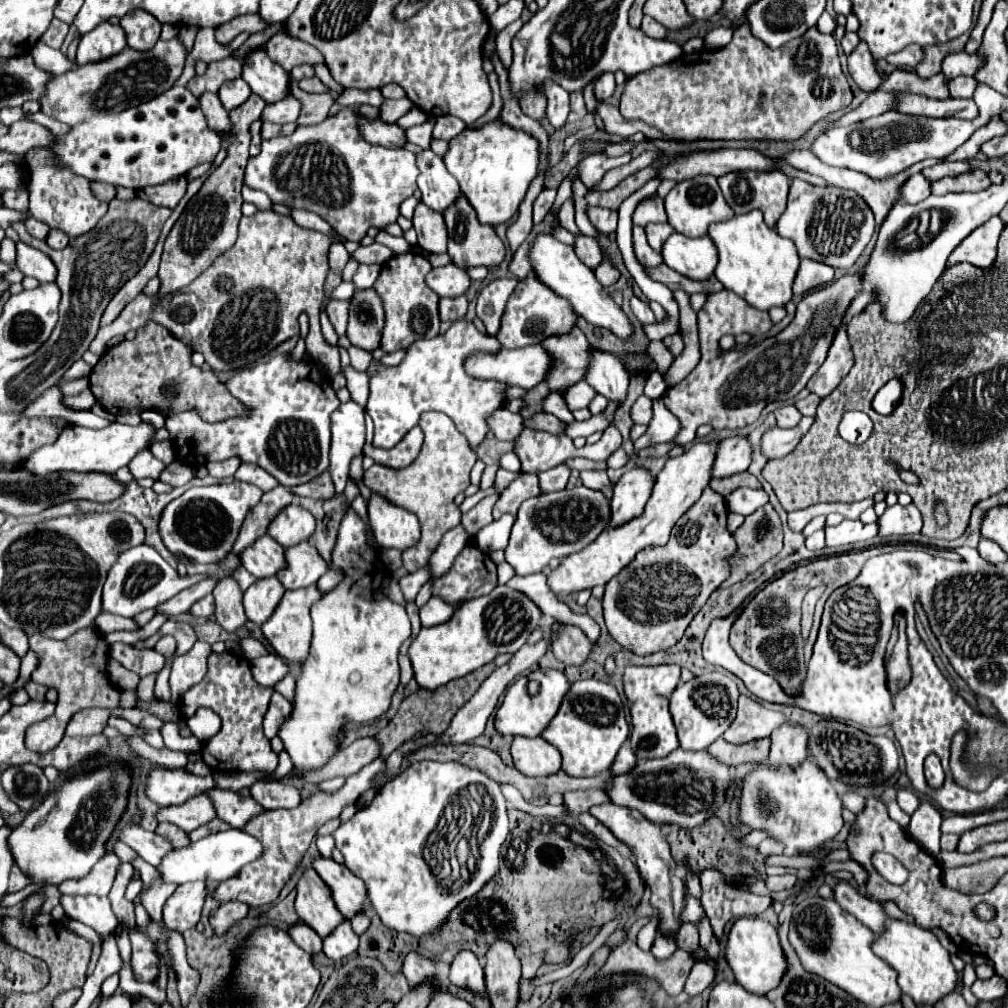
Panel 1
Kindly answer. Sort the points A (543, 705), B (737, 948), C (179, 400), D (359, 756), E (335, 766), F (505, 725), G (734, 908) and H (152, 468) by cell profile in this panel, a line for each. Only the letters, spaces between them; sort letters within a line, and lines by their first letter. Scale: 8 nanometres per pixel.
A F
B
C
D E
G
H

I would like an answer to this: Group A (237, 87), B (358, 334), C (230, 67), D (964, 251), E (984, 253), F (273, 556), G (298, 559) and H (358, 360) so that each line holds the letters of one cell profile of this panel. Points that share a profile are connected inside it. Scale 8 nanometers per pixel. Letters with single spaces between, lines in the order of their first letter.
A
B
C
D E
F
G
H

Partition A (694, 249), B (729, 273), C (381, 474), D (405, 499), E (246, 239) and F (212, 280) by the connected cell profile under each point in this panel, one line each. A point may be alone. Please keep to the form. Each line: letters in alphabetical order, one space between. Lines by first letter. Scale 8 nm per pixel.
A
B
C D
E F

